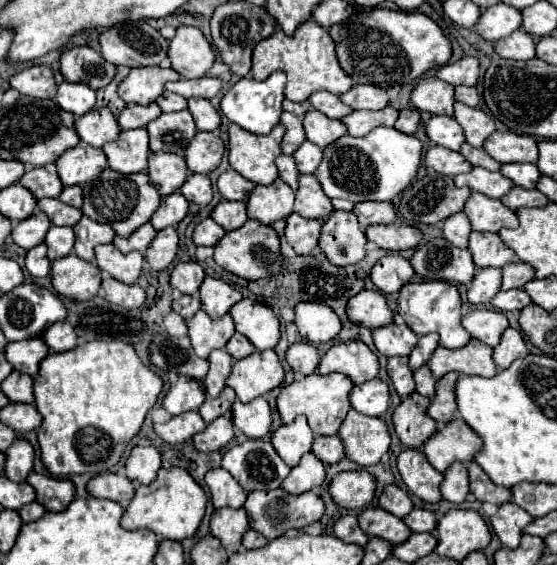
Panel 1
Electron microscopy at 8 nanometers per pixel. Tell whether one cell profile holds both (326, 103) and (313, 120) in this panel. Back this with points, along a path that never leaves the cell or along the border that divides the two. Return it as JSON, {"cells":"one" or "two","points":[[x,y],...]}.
{"cells":"two","points":[[311,107],[314,107],[316,110],[318,110],[318,112],[322,112],[322,114],[326,115],[328,118],[341,120]]}

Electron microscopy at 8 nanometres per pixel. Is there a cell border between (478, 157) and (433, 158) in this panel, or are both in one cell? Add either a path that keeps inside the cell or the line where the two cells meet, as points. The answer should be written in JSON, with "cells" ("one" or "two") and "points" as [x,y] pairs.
{"cells":"two","points":[[459,151],[460,154],[462,154],[462,156],[464,156],[464,158],[466,158],[466,160],[470,162],[470,164],[472,164],[473,167]]}

